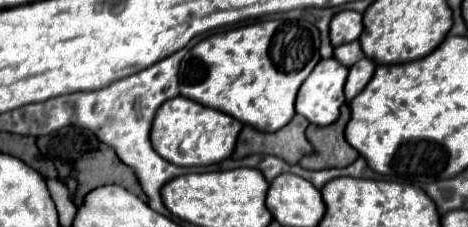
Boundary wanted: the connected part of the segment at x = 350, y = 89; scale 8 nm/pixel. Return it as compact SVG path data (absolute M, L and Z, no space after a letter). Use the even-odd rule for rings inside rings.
M363 58L363 60L359 60L357 64L353 64L349 68L349 76L347 76L347 82L345 82L347 102L351 102L367 86L367 82L371 80L375 68L377 68L377 64L373 60L369 60L369 58Z

